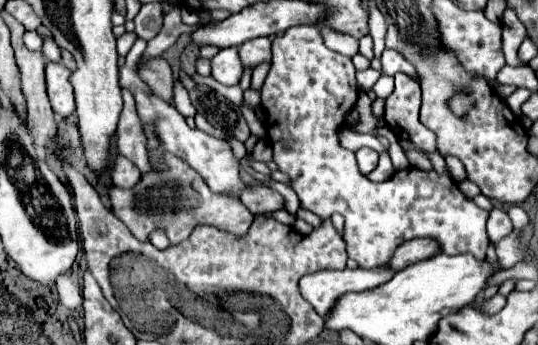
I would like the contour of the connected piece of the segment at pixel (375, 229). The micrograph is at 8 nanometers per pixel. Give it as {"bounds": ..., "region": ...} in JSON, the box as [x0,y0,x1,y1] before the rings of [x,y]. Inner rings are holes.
{"bounds":[261,25,489,269],"region":[[[313,25],[291,27],[273,39],[273,63],[261,89],[261,105],[265,109],[263,123],[273,147],[273,161],[279,165],[279,171],[291,177],[293,191],[299,195],[301,207],[311,209],[321,219],[327,219],[333,213],[341,213],[345,217],[343,239],[348,257],[355,259],[363,269],[375,269],[387,265],[387,259],[391,259],[395,247],[415,237],[431,237],[439,241],[441,251],[447,255],[473,253],[477,259],[483,259],[489,247],[489,237],[485,229],[489,211],[477,207],[471,199],[467,199],[459,191],[455,179],[451,179],[449,175],[437,175],[435,171],[421,171],[417,167],[407,167],[395,171],[383,183],[371,183],[359,171],[355,153],[343,149],[337,137],[339,127],[345,123],[345,113],[355,107],[357,97],[359,89],[351,59],[327,49],[319,27]]]}

